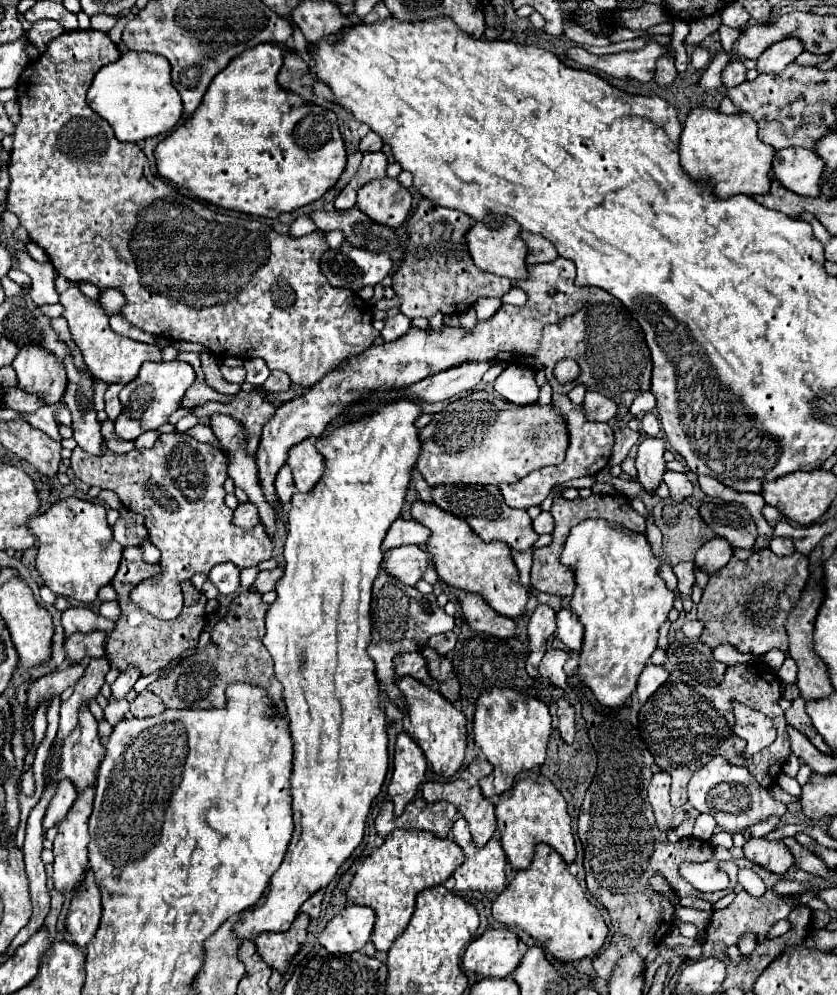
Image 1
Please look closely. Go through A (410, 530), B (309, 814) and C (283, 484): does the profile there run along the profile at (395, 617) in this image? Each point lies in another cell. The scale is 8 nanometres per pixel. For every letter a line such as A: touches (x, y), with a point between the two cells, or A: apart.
A: apart
B: touches (371, 628)
C: apart

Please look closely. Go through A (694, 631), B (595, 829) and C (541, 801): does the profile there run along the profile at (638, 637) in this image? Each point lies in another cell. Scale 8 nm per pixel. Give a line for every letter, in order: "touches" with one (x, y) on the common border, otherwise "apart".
A: apart
B: touches (617, 708)
C: apart

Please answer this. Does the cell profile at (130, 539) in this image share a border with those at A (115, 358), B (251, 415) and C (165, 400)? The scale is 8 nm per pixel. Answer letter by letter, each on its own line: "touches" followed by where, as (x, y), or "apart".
A: apart
B: apart
C: apart

